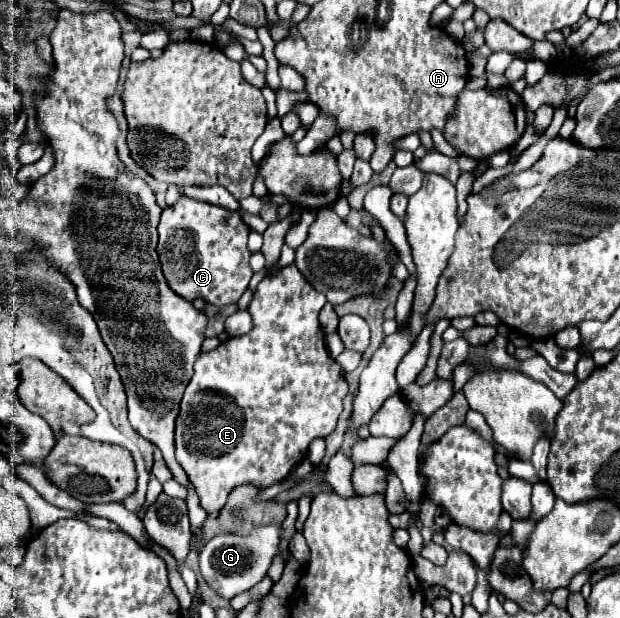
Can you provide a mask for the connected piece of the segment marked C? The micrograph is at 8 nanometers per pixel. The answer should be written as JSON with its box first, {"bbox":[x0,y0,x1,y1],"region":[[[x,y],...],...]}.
{"bbox":[156,196,252,306],"region":[[[182,196],[174,206],[162,210],[158,234],[160,242],[156,250],[162,272],[176,294],[186,300],[204,298],[216,306],[240,300],[252,278],[252,270],[248,266],[250,250],[246,246],[250,228],[238,212]]]}

